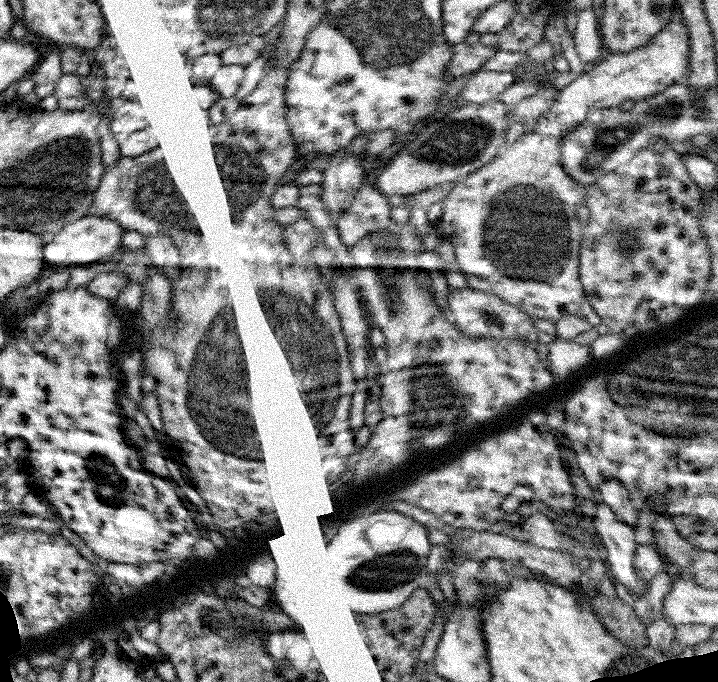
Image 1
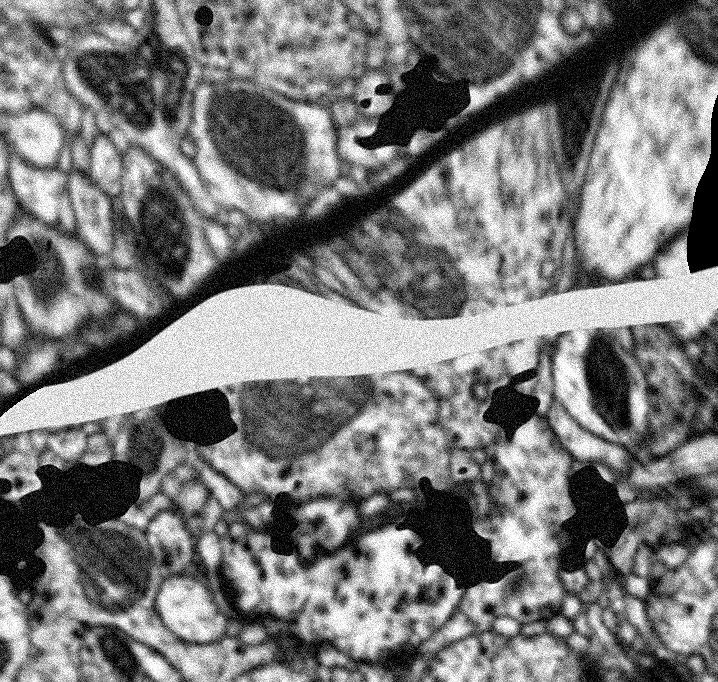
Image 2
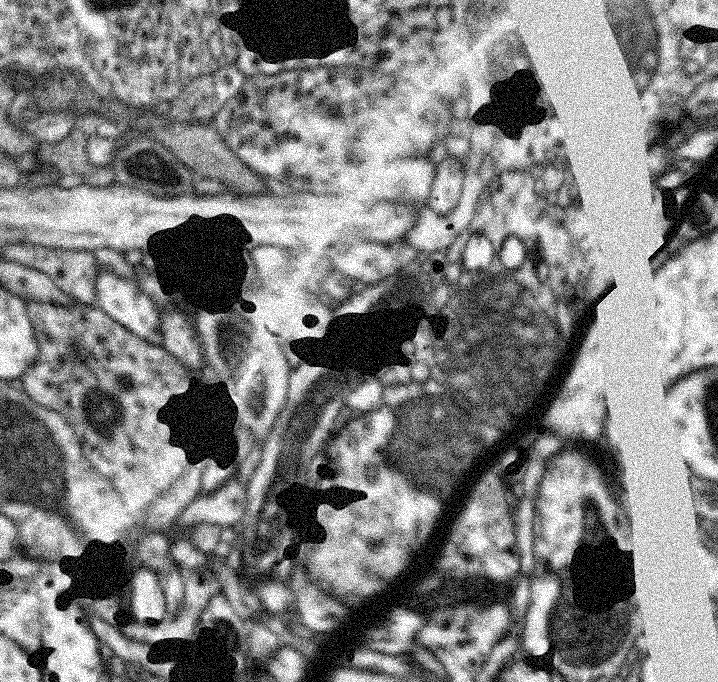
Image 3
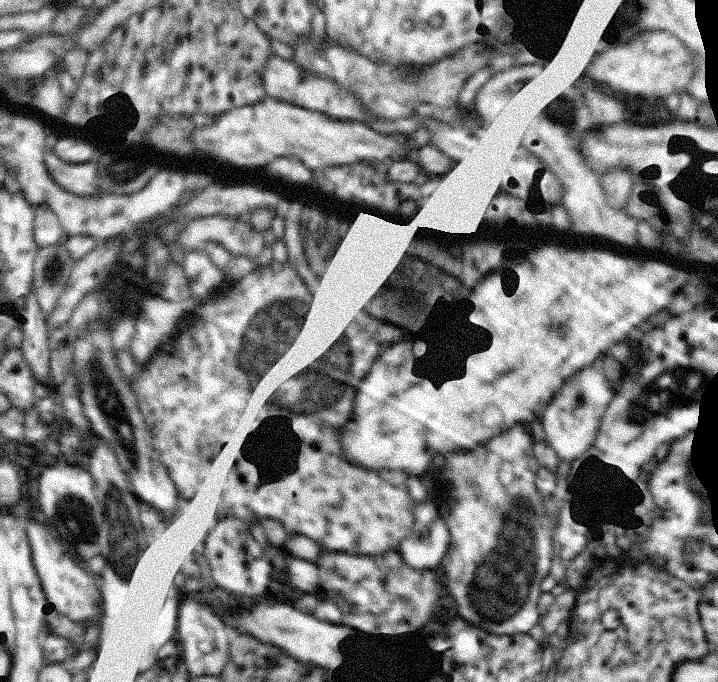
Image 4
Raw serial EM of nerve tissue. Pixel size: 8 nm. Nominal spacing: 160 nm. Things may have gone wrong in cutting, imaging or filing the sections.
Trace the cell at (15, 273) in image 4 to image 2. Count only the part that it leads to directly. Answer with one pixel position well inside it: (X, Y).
(49, 195)

